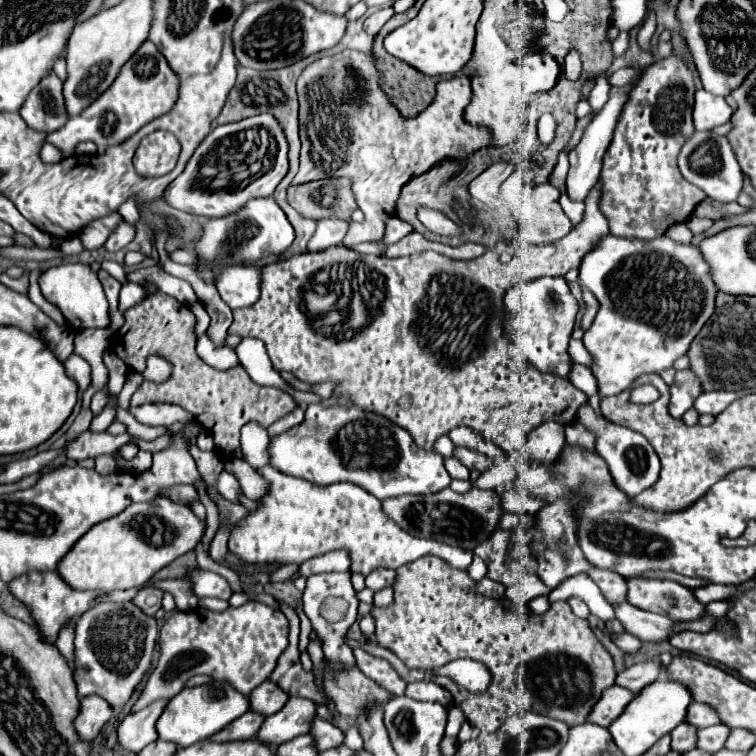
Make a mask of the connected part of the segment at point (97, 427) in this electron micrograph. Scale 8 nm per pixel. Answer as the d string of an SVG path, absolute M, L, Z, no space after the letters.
M106 406L102 413L97 416L94 416L89 430L93 432L104 432L105 428L108 427L115 419L116 411L112 406Z

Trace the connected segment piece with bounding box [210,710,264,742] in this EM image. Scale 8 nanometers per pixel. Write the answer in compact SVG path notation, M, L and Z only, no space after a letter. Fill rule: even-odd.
M246 712L244 716L236 718L232 724L228 724L226 728L222 728L220 732L216 732L210 740L214 742L234 742L234 740L250 740L256 736L256 732L260 730L260 724L264 722L264 716L256 714L256 712Z

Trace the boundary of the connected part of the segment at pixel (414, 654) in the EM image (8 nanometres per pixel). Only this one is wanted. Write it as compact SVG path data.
M422 556L410 564L400 566L396 572L398 580L394 586L394 604L388 608L372 608L372 616L378 628L374 632L376 644L392 650L412 670L438 670L456 658L474 658L486 664L492 674L492 682L484 694L468 694L462 688L458 690L456 684L450 684L450 678L434 676L436 684L452 694L454 704L464 712L464 716L470 722L484 726L486 732L496 732L506 718L516 718L516 724L522 726L522 714L519 712L554 716L556 720L564 720L568 726L582 724L596 700L600 700L602 690L612 686L616 676L612 656L596 640L588 620L578 618L566 600L554 602L542 616L530 610L514 612L514 606L508 600L494 600L476 594L476 580L472 580L468 572L456 570L436 556Z

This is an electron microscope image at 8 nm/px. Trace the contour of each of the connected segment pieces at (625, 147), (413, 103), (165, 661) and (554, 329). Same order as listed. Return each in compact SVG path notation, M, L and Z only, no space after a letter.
M670 56L652 64L638 80L638 86L630 92L630 100L624 104L614 138L604 154L604 166L600 180L604 182L604 194L600 208L610 224L610 234L622 238L654 240L660 238L668 226L686 222L694 208L706 198L706 194L684 180L678 170L678 154L682 144L692 138L692 100L694 80L688 66Z
M406 10L406 12L402 12L402 14L394 14L394 16L382 26L382 30L376 34L374 44L372 44L372 54L376 56L376 70L378 70L378 76L380 76L380 80L378 80L380 90L386 94L386 98L390 100L390 104L400 112L400 116L404 116L404 118L414 118L414 116L418 116L422 110L426 110L426 106L430 104L432 98L428 98L428 94L432 96L436 78L434 78L434 76L426 76L426 74L422 74L420 70L416 70L416 68L412 68L410 64L406 64L404 60L400 60L400 58L388 54L388 52L384 50L384 46L382 46L384 36L386 36L388 32L396 30L396 26L406 24L408 20L410 20L410 10Z
M246 602L226 612L208 612L204 608L172 612L160 628L160 656L152 666L132 712L150 706L154 700L170 700L196 674L208 674L232 684L248 696L258 684L268 680L278 656L288 648L288 618L262 602Z
M538 278L528 284L520 284L522 308L518 312L516 332L522 338L522 348L530 362L540 372L552 372L568 378L572 370L572 356L568 352L568 342L576 324L578 302L574 300L564 278Z

